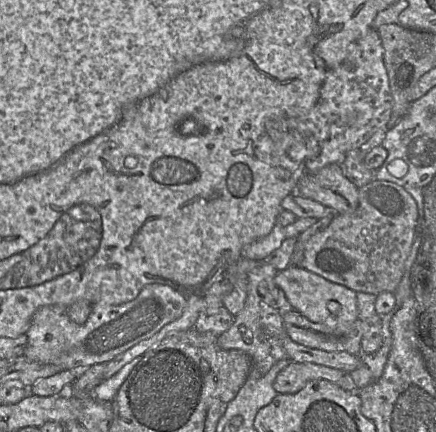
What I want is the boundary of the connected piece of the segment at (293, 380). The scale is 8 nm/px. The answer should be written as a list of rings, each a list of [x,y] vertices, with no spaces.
[[[291,361],[281,370],[275,381],[274,389],[278,394],[294,394],[302,390],[312,380],[327,380],[348,392],[358,392],[350,373],[313,363]]]

